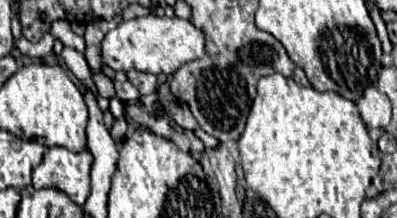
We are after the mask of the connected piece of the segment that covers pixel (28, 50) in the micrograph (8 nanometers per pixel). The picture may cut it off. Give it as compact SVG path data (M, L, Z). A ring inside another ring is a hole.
M48 32L44 34L38 42L30 42L26 40L24 36L20 36L16 40L16 48L24 54L24 56L30 56L30 58L42 58L46 54L52 54L52 46L54 46L54 36Z

